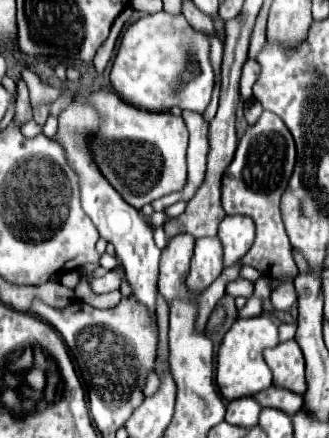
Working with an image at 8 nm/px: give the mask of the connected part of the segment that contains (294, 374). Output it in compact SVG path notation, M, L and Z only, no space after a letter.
M287 340L263 352L267 366L273 372L273 384L297 394L305 392L305 360L299 344Z

